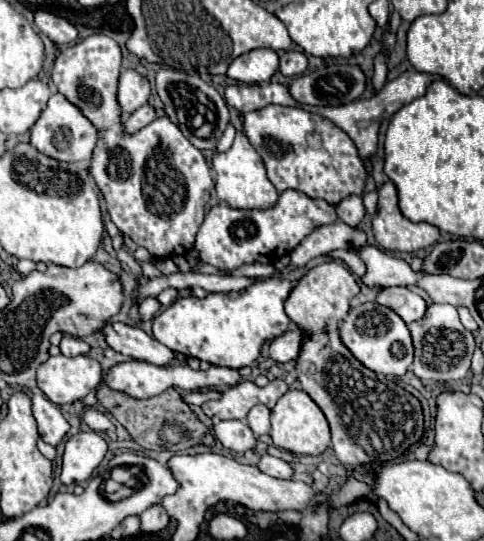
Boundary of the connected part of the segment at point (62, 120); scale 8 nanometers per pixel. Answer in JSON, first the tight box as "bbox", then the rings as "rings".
{"bbox":[31,93,97,161],"rings":[[[53,93],[47,109],[43,109],[39,121],[31,129],[31,145],[41,153],[57,159],[57,161],[89,161],[93,155],[93,147],[97,143],[97,127],[79,111],[79,107],[71,105],[65,95]]]}

